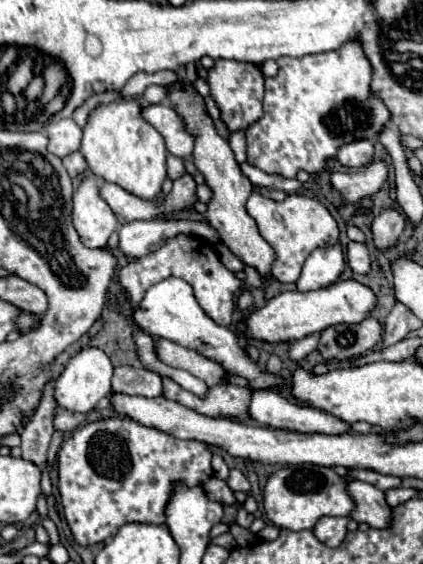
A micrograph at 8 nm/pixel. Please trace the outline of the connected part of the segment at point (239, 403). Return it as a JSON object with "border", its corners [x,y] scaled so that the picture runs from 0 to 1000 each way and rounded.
{"border":[[[385,668],[385,704],[409,707],[489,739],[589,743],[589,711],[593,711],[589,686],[518,679],[508,686],[494,686],[489,700],[475,707],[447,693],[437,693],[409,672]]]}

